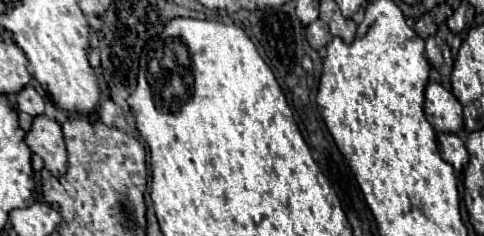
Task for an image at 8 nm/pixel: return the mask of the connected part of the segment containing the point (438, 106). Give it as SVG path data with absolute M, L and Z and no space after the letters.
M431 81L425 89L425 117L435 131L459 133L463 125L463 107L451 91Z

